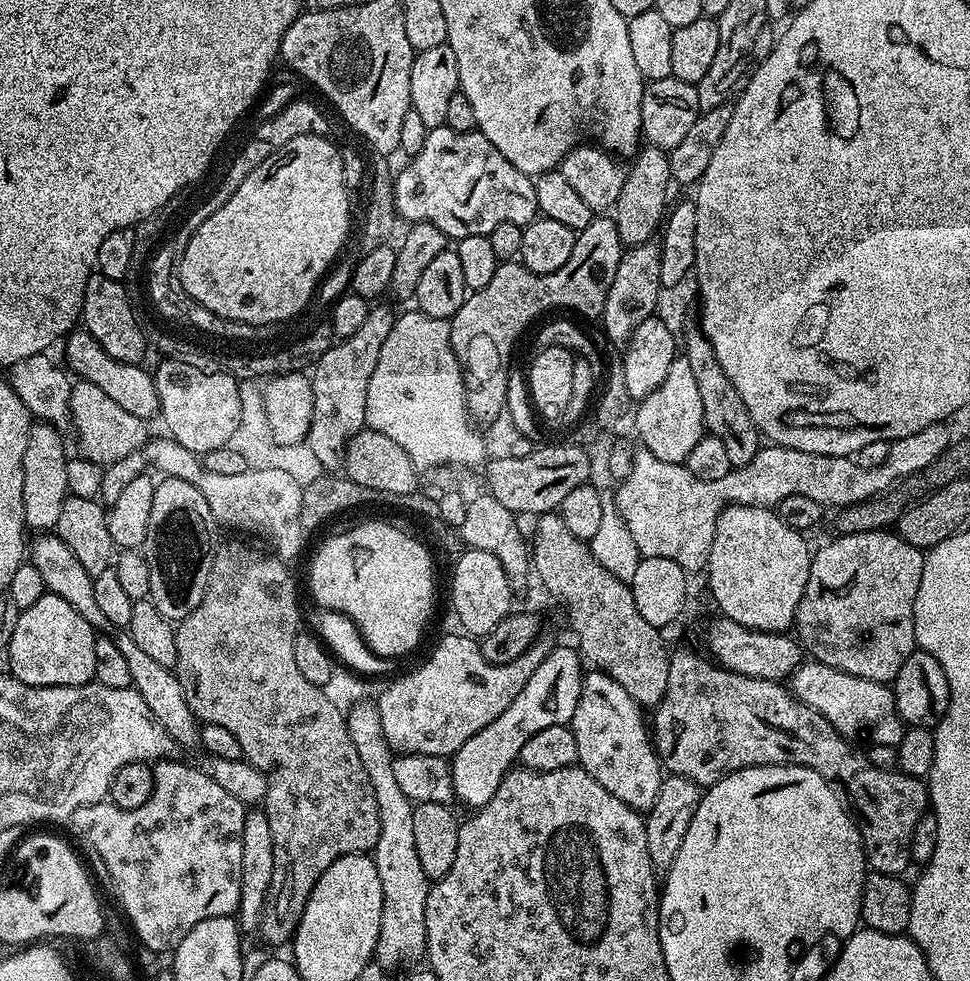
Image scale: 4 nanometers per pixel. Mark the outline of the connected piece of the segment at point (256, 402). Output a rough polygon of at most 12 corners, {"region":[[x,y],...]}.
{"region":[[241,381],[229,447],[249,468],[280,469],[300,487],[324,474],[303,444],[273,437],[257,381]]}

